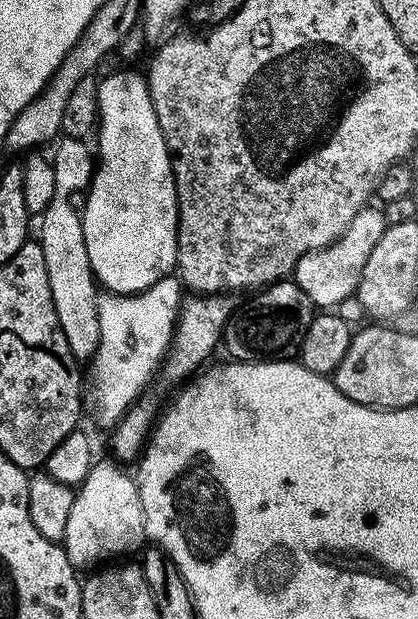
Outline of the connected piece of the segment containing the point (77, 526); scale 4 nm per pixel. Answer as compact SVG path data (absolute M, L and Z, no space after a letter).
M107 458L108 460L100 460L98 459L91 465L89 470L88 476L85 480L79 485L77 492L74 495L74 500L71 509L71 515L68 516L68 523L67 523L67 531L65 532L65 536L62 541L62 547L65 551L66 555L68 556L68 560L75 569L84 570L84 567L90 566L92 564L98 563L100 560L104 560L106 558L110 558L112 556L118 556L120 554L124 554L130 550L136 549L140 542L145 541L145 532L146 532L146 525L144 524L143 520L143 505L140 504L140 496L138 492L137 481L130 475L125 474L123 470L125 470L117 461L113 459Z

